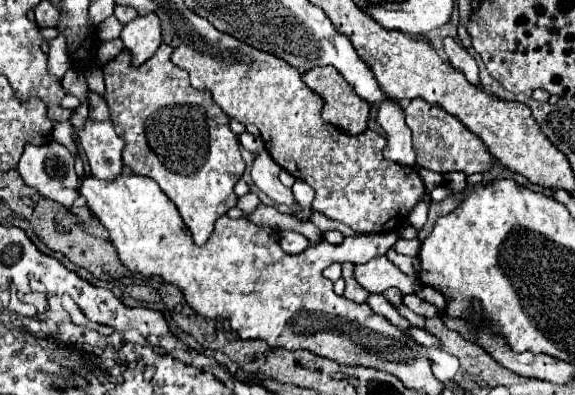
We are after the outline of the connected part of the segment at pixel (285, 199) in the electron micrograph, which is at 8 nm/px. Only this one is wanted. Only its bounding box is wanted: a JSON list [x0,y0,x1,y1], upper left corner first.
[251,152,313,222]

